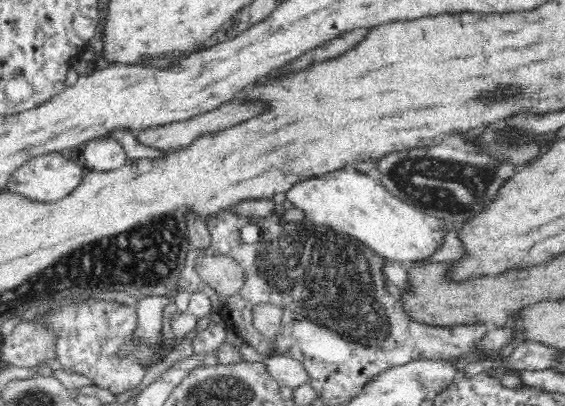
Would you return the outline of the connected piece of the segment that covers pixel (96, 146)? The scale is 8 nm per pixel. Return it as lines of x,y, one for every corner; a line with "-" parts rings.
102,137
88,142
83,155
87,166
97,171
118,170
129,159
124,145
112,137

